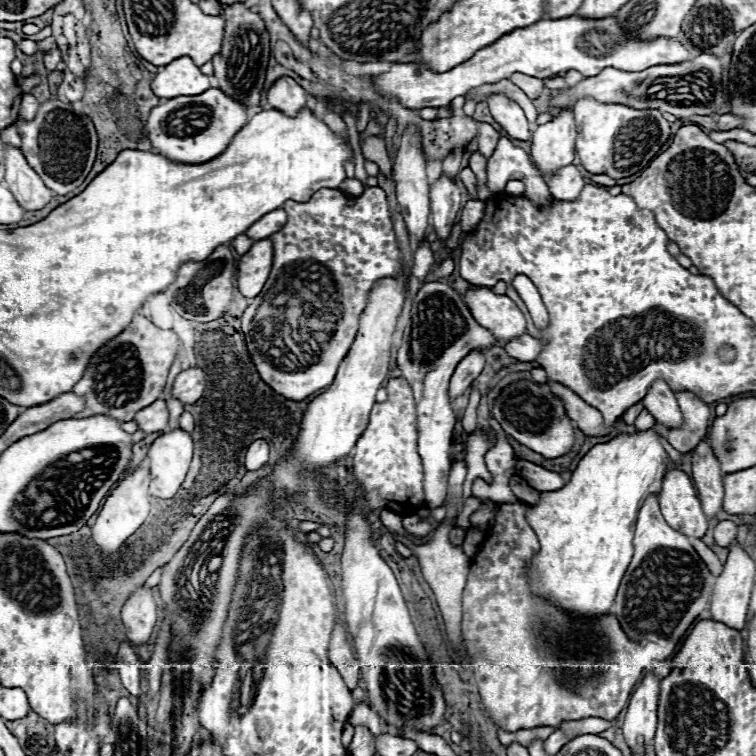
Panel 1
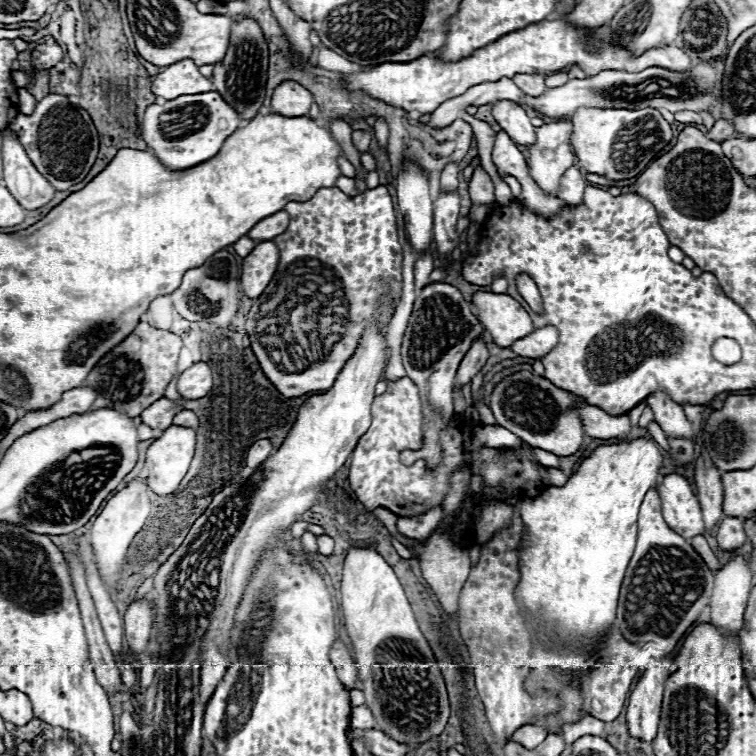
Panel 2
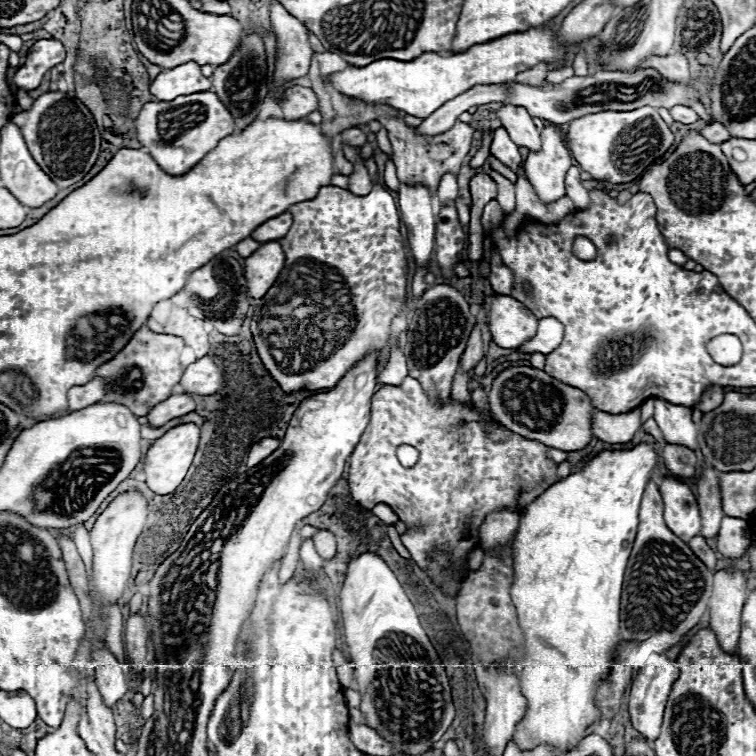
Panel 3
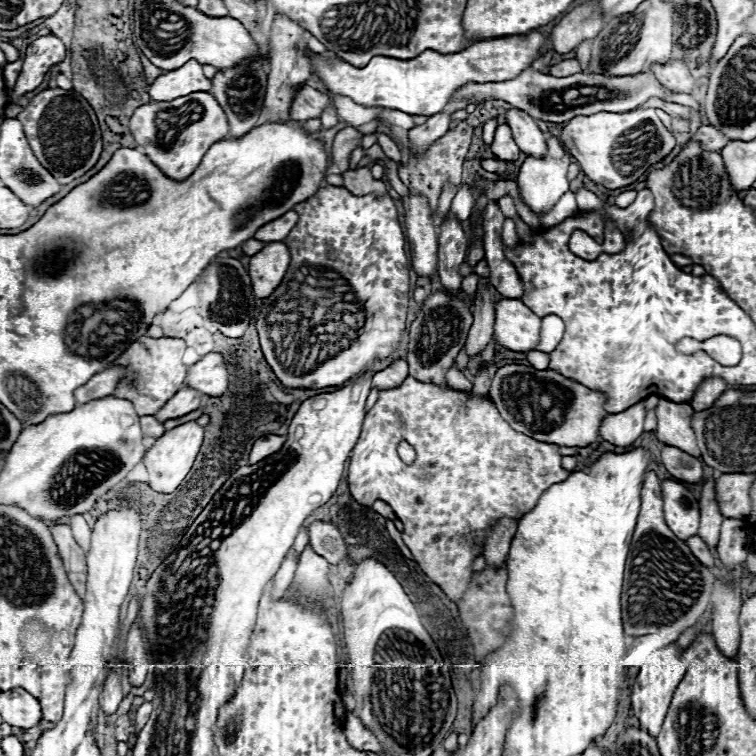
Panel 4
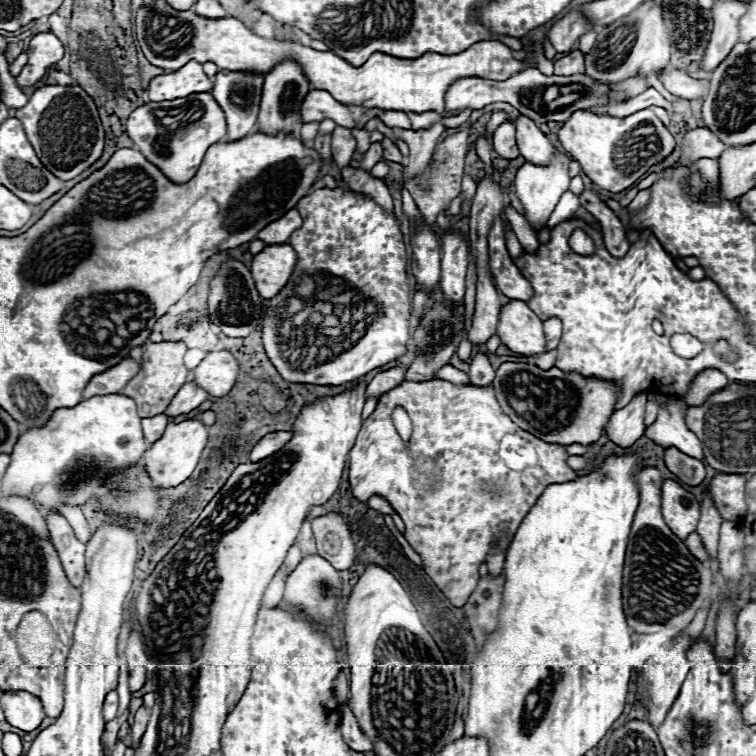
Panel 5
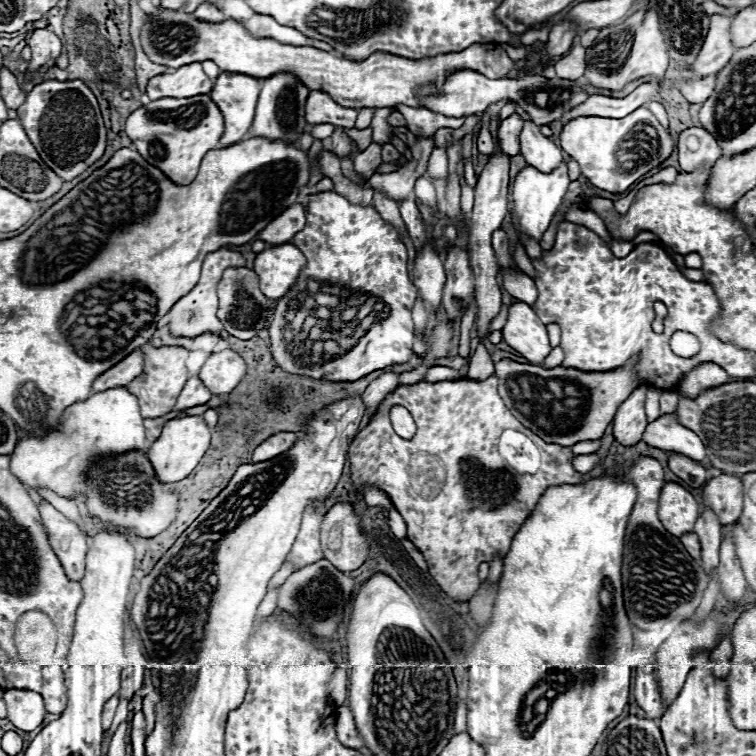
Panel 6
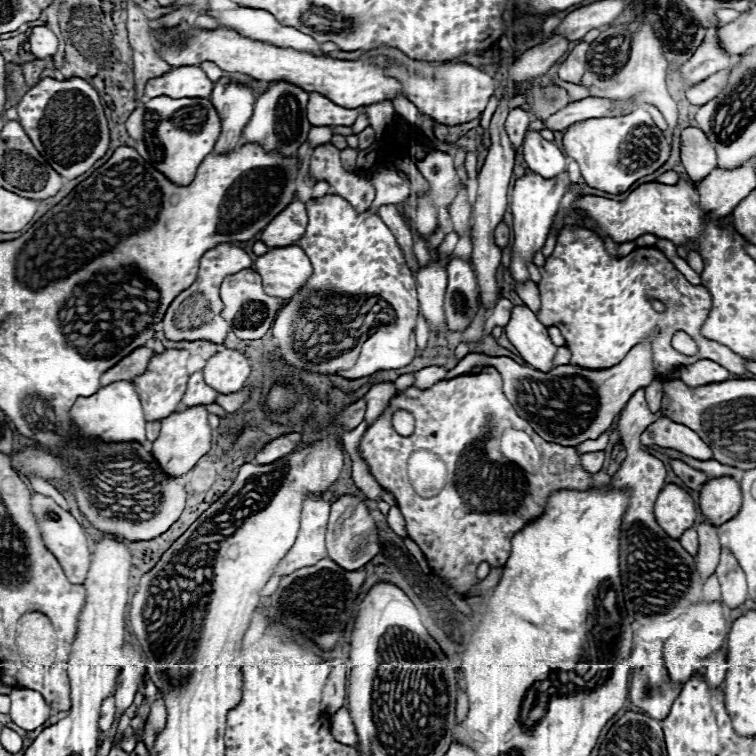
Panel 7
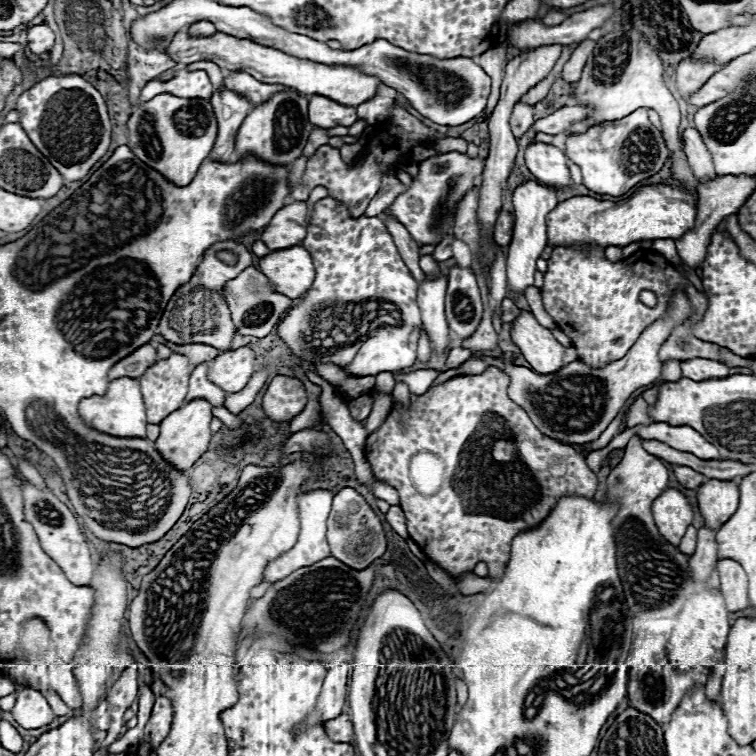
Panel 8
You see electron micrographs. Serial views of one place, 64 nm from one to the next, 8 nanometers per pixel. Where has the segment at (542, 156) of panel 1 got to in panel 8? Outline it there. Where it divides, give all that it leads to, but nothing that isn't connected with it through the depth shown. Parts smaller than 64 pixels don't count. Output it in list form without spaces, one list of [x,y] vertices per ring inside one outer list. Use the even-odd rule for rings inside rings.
[[[524,182],[520,184],[514,194],[514,214],[516,214],[516,224],[514,224],[514,236],[508,246],[508,298],[520,298],[524,296],[526,288],[534,284],[534,272],[536,272],[536,260],[540,258],[542,250],[546,248],[546,214],[556,208],[558,192],[550,186],[544,186],[540,182]]]

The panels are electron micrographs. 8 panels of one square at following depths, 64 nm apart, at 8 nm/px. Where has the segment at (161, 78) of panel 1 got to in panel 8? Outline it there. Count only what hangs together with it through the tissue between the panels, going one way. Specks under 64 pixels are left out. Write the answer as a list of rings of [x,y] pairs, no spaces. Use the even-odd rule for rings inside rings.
[[[204,70],[180,72],[178,76],[174,76],[172,80],[166,80],[166,82],[150,80],[142,88],[138,102],[148,102],[148,98],[154,98],[156,94],[162,94],[162,92],[170,92],[170,94],[180,96],[180,98],[204,98],[204,100],[210,100],[214,90],[212,90],[212,84],[210,84]]]

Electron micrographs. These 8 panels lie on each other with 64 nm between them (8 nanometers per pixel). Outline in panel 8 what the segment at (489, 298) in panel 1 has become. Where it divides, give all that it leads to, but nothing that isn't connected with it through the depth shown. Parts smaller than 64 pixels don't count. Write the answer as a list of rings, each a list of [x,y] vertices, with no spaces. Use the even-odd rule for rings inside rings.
[[[522,312],[512,326],[512,340],[538,374],[554,374],[564,368],[566,348],[552,338],[552,332],[536,322],[530,312]]]

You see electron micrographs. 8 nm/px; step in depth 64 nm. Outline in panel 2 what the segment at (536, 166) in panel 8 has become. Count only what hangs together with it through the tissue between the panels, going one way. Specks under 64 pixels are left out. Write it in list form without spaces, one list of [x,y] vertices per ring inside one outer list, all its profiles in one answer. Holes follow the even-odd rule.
[[[510,100],[494,102],[492,114],[496,122],[502,126],[502,130],[522,146],[534,146],[536,144],[536,128],[530,124],[530,118],[526,110]]]

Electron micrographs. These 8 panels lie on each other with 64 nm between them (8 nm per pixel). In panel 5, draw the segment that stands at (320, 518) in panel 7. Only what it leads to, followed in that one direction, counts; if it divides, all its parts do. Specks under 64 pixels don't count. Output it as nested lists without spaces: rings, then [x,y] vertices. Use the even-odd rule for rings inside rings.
[[[304,520],[302,530],[300,530],[298,538],[296,538],[296,544],[298,544],[304,558],[312,556],[312,554],[318,554],[316,552],[316,540],[314,540],[314,534],[312,534],[312,520]]]

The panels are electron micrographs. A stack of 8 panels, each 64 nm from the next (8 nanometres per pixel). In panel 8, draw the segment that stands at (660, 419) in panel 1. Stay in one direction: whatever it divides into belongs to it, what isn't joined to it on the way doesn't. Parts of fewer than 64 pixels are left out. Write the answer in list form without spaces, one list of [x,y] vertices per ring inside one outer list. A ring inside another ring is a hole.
[[[654,422],[648,426],[634,426],[634,428],[626,428],[624,432],[620,432],[604,450],[594,450],[586,456],[586,462],[590,464],[590,468],[594,472],[598,472],[598,466],[602,462],[602,458],[612,450],[612,448],[624,448],[630,440],[630,436],[640,436],[644,440],[660,440],[672,448],[678,448],[682,452],[690,452],[700,460],[722,460],[720,452],[716,450],[716,446],[712,446],[708,440],[704,440],[696,430],[692,430],[690,426],[670,426],[666,422]]]

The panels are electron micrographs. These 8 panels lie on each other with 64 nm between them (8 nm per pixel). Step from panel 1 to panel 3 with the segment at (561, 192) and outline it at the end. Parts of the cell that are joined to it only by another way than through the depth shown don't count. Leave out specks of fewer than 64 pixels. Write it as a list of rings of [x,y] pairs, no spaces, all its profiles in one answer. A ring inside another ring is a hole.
[[[572,166],[566,174],[566,196],[572,198],[572,202],[578,210],[590,206],[590,194],[580,182],[580,168],[578,166]]]

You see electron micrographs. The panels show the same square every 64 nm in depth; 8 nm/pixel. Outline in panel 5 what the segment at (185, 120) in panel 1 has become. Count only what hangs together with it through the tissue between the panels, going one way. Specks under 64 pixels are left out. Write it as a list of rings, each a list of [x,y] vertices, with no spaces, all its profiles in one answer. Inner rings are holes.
[[[190,94],[188,98],[148,102],[148,104],[136,108],[126,122],[126,132],[134,140],[136,148],[146,156],[146,160],[150,160],[154,166],[158,166],[172,182],[184,184],[194,178],[206,150],[226,136],[226,118],[224,118],[224,112],[220,110],[220,106],[216,104],[216,100],[212,98],[212,94]]]

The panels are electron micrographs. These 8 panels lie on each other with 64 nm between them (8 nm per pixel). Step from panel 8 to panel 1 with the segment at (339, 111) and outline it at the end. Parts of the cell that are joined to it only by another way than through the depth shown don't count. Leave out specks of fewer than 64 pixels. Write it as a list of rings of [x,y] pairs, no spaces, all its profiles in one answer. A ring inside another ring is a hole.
[[[284,76],[276,80],[274,86],[268,90],[268,104],[282,114],[296,116],[306,106],[306,90],[292,78]]]

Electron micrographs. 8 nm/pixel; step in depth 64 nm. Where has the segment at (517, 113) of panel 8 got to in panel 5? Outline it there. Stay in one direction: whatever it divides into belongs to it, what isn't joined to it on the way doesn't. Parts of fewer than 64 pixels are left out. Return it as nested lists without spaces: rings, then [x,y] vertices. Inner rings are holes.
[[[512,120],[500,124],[492,136],[492,144],[494,150],[502,156],[502,158],[516,158],[520,156],[518,148],[516,148],[516,124]]]

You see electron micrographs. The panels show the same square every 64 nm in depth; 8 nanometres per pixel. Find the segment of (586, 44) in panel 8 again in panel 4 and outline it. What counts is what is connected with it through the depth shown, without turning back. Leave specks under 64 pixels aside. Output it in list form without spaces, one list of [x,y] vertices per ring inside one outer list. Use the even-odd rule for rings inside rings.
[[[570,58],[570,60],[562,60],[562,62],[554,64],[554,66],[550,68],[550,74],[552,74],[552,76],[562,78],[562,76],[572,76],[572,74],[578,74],[580,70],[582,70],[582,68],[580,68],[578,58]]]

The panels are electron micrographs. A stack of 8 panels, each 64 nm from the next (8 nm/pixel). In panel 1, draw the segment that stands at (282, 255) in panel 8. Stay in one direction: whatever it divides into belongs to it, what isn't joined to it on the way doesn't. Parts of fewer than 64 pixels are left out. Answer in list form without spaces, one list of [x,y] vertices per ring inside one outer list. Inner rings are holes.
[[[254,242],[254,246],[240,258],[238,264],[238,290],[246,298],[254,298],[264,288],[272,270],[272,242]]]

